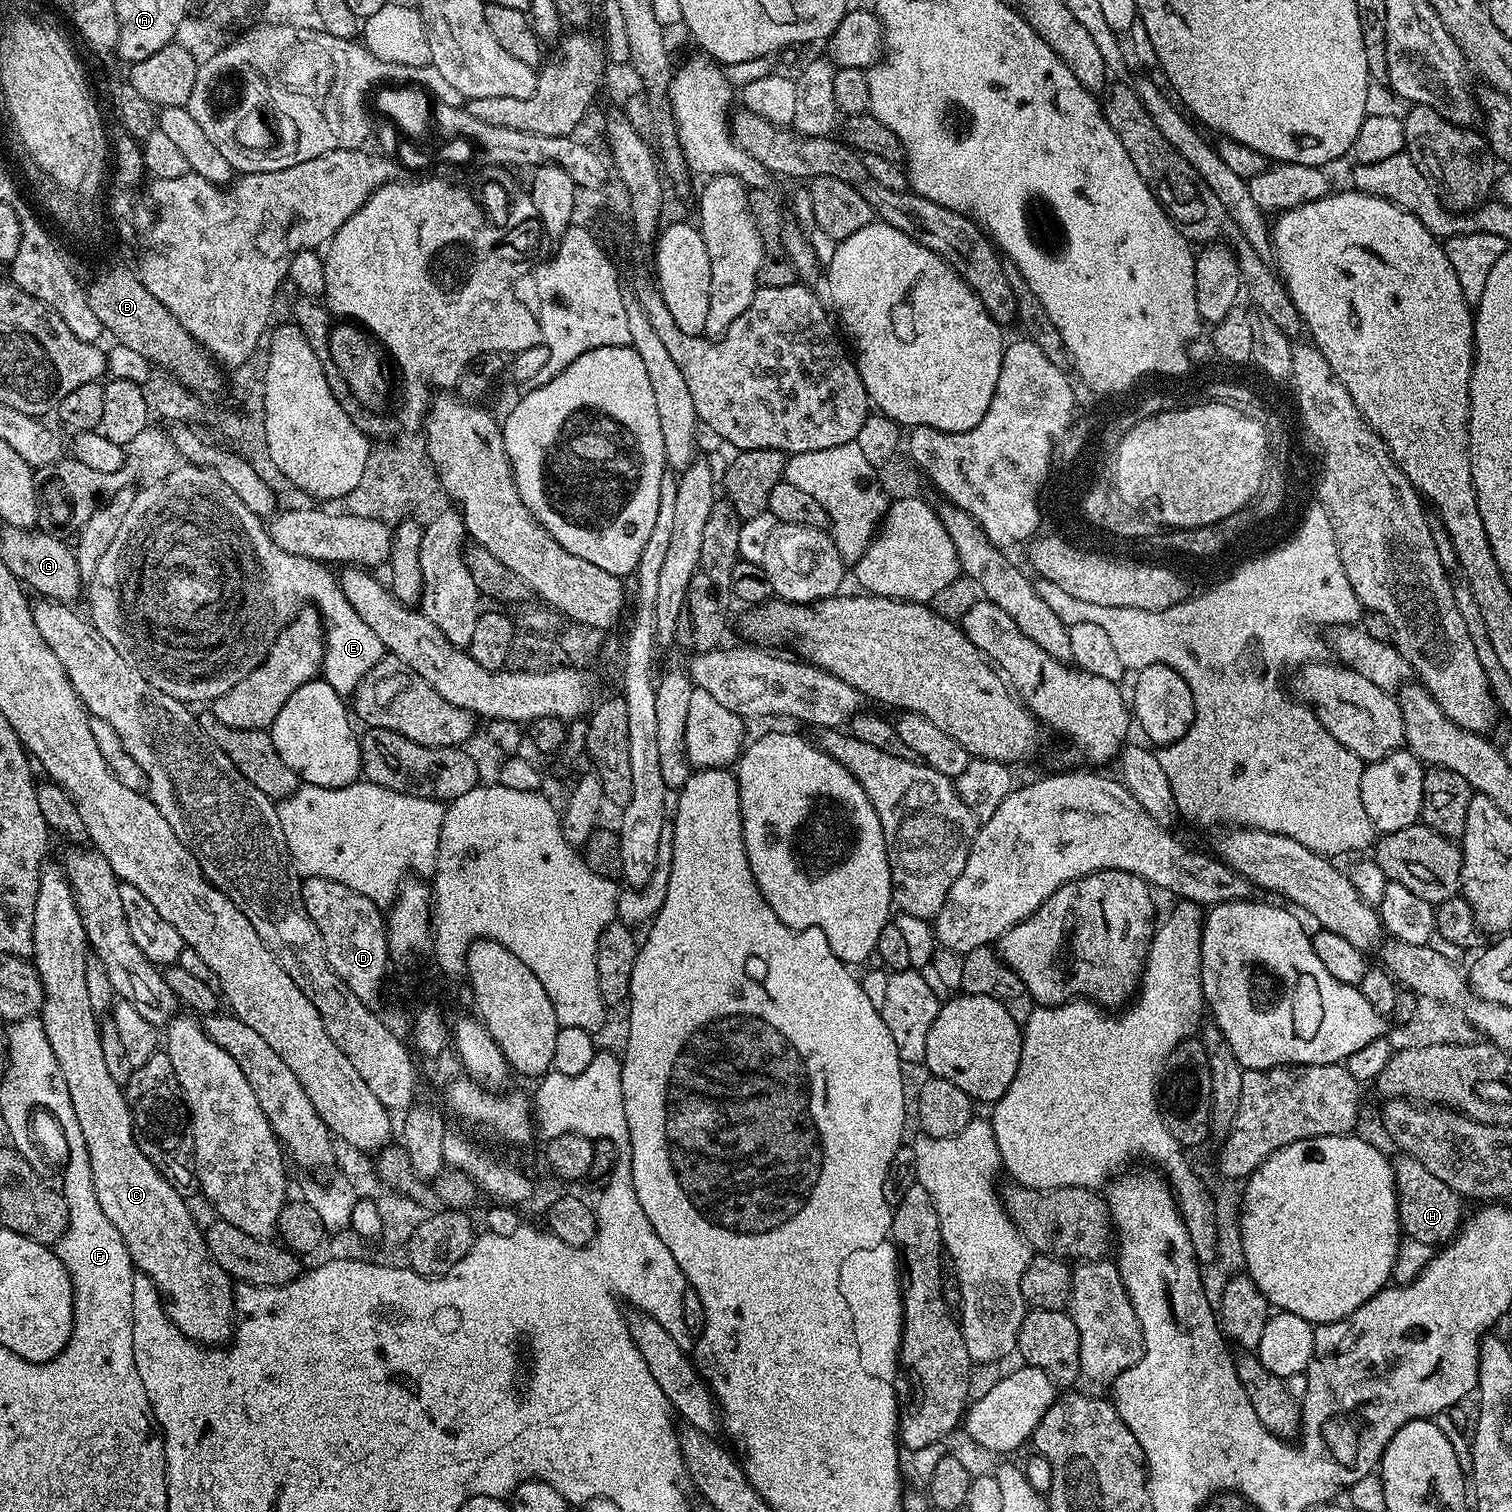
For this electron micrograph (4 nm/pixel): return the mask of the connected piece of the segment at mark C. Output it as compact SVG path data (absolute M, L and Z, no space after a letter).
M45 867L40 874L38 902L34 906L34 950L32 951L32 956L34 957L36 972L40 975L40 981L44 987L44 1006L38 1019L44 1024L46 1038L50 1038L50 1050L54 1050L54 1058L58 1058L58 1070L62 1070L62 1076L66 1078L66 1084L70 1090L70 1102L74 1106L74 1114L78 1118L78 1126L82 1130L82 1138L86 1142L86 1150L90 1158L90 1174L94 1178L94 1194L98 1194L98 1206L102 1206L102 1214L106 1214L106 1218L110 1218L110 1222L114 1222L118 1234L122 1234L122 1238L128 1247L128 1252L132 1256L133 1265L139 1271L147 1274L153 1284L156 1285L157 1292L166 1301L168 1317L172 1319L178 1331L187 1340L195 1340L201 1346L227 1345L234 1335L234 1317L236 1315L234 1281L231 1276L226 1274L226 1270L222 1270L222 1266L218 1266L218 1262L214 1262L214 1258L210 1258L201 1225L196 1225L196 1220L192 1217L191 1210L188 1209L187 1203L189 1201L185 1197L180 1196L178 1190L174 1190L174 1186L170 1186L170 1182L166 1182L162 1178L160 1171L153 1166L150 1158L146 1158L146 1154L142 1154L142 1150L138 1146L136 1135L132 1129L132 1106L128 1102L125 1089L118 1082L114 1082L114 1077L108 1073L106 1057L102 1055L102 1042L100 1041L101 1027L98 1025L98 1017L94 1014L94 1010L90 1010L90 1001L88 1001L86 991L86 962L88 961L89 955L90 949L88 939L86 938L86 930L82 926L82 918L78 914L76 897L68 881L68 877L64 875L63 867Z

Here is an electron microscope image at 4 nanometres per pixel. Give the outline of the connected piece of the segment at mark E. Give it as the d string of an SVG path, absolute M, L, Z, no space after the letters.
M327 567L316 572L316 576L312 576L312 580L308 580L308 584L304 586L308 588L308 600L311 596L320 596L320 602L315 607L325 622L322 679L334 686L339 696L351 697L367 672L385 656L382 642L378 642L378 634L374 634L374 630L370 630L370 626L366 626L366 622L362 622L362 618L354 614L354 606L346 602L337 577L333 573L331 576Z

